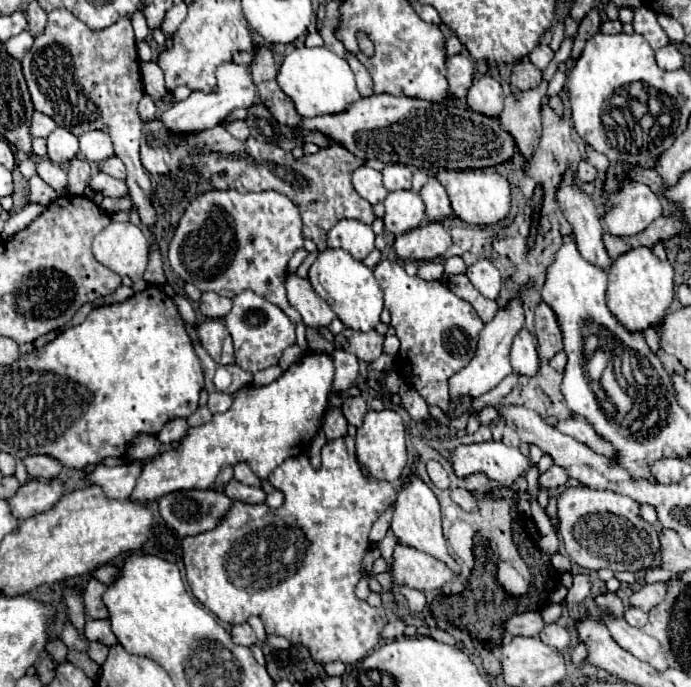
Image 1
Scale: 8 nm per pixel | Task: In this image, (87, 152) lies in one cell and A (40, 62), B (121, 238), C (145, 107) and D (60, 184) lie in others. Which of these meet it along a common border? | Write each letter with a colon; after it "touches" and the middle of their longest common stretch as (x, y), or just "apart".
A: touches (103, 131)
B: apart
C: apart
D: apart

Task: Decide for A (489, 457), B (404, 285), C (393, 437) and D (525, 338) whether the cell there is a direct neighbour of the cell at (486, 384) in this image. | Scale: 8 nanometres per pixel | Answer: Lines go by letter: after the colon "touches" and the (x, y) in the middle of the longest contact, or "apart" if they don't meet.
A: apart
B: touches (462, 369)
C: apart
D: touches (510, 348)

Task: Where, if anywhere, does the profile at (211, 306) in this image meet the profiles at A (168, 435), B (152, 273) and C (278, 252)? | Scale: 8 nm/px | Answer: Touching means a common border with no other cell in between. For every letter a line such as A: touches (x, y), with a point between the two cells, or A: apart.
A: apart
B: apart
C: touches (218, 293)

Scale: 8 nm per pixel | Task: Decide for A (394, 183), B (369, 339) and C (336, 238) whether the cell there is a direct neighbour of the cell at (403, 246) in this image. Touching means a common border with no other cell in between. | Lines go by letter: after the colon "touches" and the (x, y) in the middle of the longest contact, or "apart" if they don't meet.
A: apart
B: apart
C: apart

